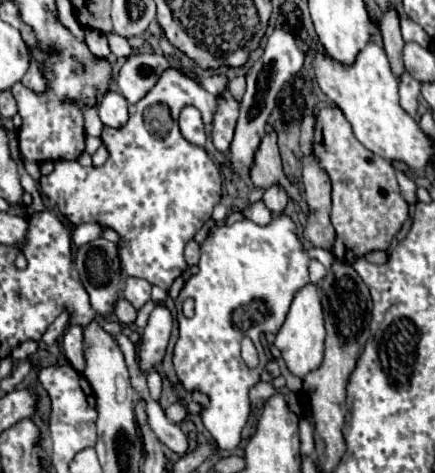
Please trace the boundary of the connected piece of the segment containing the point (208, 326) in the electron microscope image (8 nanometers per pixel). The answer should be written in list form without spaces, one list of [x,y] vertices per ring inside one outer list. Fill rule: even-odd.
[[[285,213],[273,215],[269,225],[257,225],[249,219],[241,219],[233,225],[219,225],[211,231],[211,237],[201,245],[199,273],[191,277],[177,297],[177,321],[179,321],[179,341],[175,345],[173,365],[179,381],[187,391],[207,393],[211,405],[201,411],[205,429],[217,441],[217,447],[223,451],[233,451],[241,441],[241,431],[249,417],[249,389],[259,381],[259,373],[267,365],[267,355],[261,345],[261,333],[277,333],[285,321],[291,299],[295,291],[309,283],[309,255],[305,253],[293,219]],[[185,299],[195,301],[195,315],[185,319],[181,305]],[[251,337],[259,351],[259,365],[255,369],[247,367],[241,359],[241,341]]]

